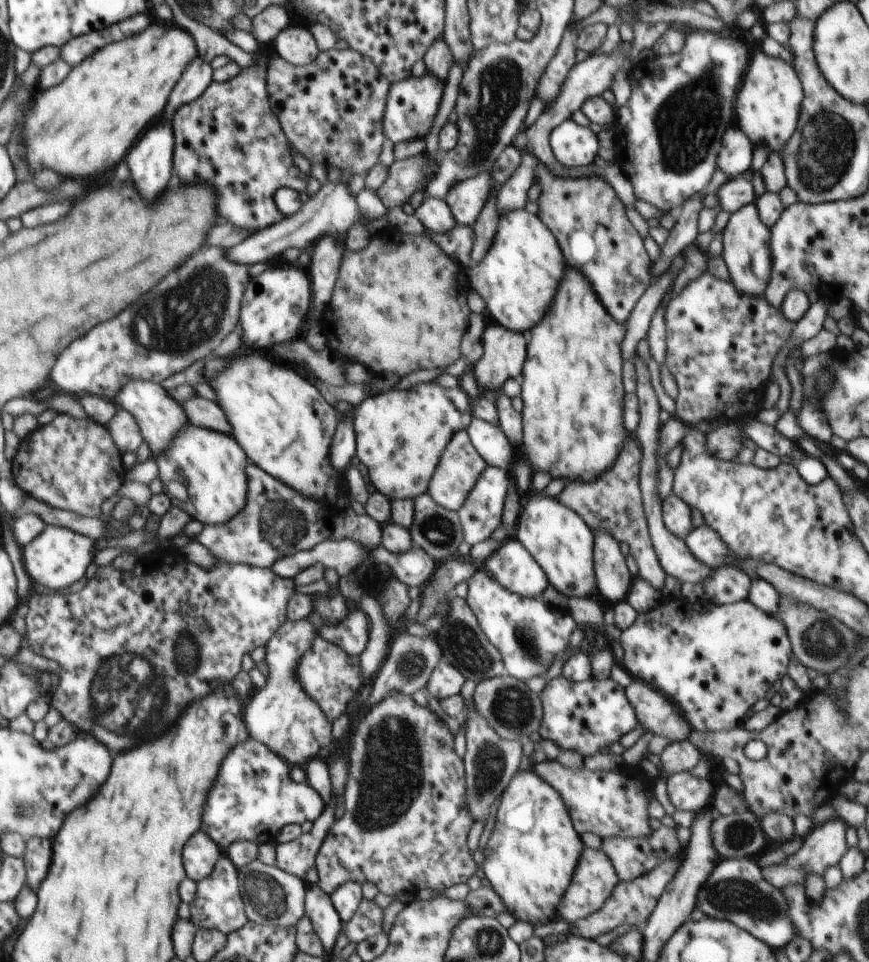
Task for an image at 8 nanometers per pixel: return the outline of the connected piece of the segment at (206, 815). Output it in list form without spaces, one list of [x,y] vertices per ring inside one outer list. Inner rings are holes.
[[[250,739],[234,749],[232,754],[223,761],[226,766],[219,769],[219,776],[214,786],[214,798],[210,798],[208,806],[203,812],[202,830],[206,831],[221,848],[226,848],[237,840],[249,840],[261,845],[276,840],[278,834],[286,824],[302,824],[306,820],[314,822],[325,809],[324,799],[307,782],[298,786],[290,778],[289,764],[269,749],[265,743],[259,743],[257,739]]]

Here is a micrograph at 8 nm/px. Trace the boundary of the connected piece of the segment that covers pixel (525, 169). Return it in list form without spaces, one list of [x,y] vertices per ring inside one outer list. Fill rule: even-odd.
[[[522,155],[522,162],[506,183],[497,190],[497,209],[500,215],[524,209],[528,191],[535,184],[535,166],[539,160],[532,155]]]

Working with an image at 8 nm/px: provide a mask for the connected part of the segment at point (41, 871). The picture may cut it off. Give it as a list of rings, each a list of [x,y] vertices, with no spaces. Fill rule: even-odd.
[[[42,838],[27,839],[27,850],[22,858],[28,870],[28,881],[26,884],[32,891],[36,892],[46,878],[50,864],[52,864],[52,840]]]

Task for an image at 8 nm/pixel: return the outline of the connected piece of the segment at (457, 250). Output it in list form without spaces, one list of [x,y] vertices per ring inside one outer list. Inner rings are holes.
[[[456,225],[447,233],[429,232],[431,239],[466,271],[472,264],[474,231],[472,225]]]

